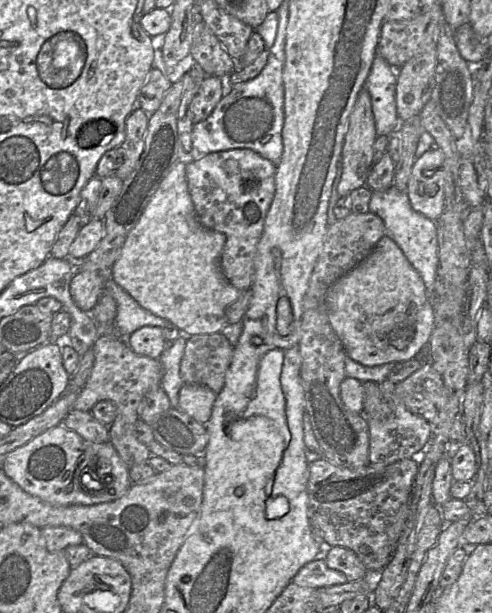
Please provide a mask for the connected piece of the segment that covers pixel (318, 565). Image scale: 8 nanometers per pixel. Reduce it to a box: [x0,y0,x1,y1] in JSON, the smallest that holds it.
[292,559,348,588]

